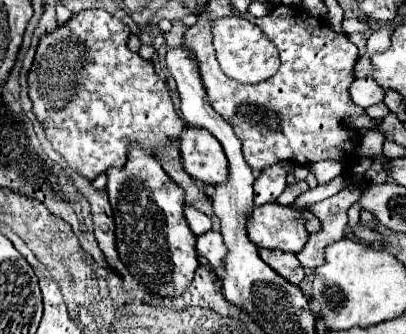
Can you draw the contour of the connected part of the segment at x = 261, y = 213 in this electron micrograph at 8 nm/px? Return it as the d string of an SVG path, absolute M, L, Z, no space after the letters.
M277 203L255 207L247 233L257 247L279 249L293 255L305 247L309 237L301 217L297 217L297 209L281 207Z

